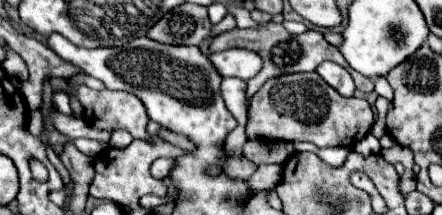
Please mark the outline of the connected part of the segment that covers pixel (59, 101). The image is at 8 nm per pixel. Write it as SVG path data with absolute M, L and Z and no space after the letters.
M64 90L54 92L54 94L52 94L52 102L54 102L54 106L58 108L58 112L62 112L62 114L66 114L66 116L72 116L72 108L70 108L70 102L68 102L68 96L66 96Z

